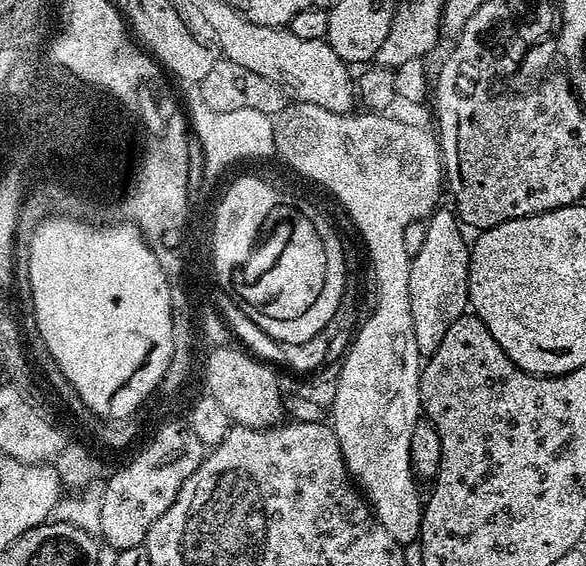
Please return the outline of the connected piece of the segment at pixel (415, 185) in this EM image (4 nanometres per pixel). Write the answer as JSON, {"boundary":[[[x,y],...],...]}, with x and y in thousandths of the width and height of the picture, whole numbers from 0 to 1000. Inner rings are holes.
{"boundary":[[[490,182],[481,196],[466,207],[468,265],[473,281],[478,279],[491,295],[503,297],[512,309],[524,311],[526,316],[538,318],[543,325],[551,325],[584,359],[585,371],[597,380],[599,392],[611,401],[611,410],[618,415],[626,442],[631,443],[631,466],[638,472],[638,546],[633,548],[631,560],[619,572],[616,567],[614,578],[602,588],[601,599],[596,602],[596,608],[599,606],[597,617],[592,618],[590,631],[584,636],[584,652],[578,654],[577,664],[573,663],[572,707],[567,716],[567,730],[570,728],[567,754],[580,781],[580,795],[590,818],[590,829],[597,834],[597,846],[604,850],[611,867],[625,878],[625,889],[630,890],[633,905],[648,922],[648,929],[655,929],[655,936],[662,936],[662,943],[669,943],[669,951],[676,951],[679,961],[691,965],[708,959],[720,936],[724,883],[718,875],[713,878],[715,850],[708,843],[706,827],[700,822],[700,783],[703,781],[703,760],[713,751],[720,728],[720,712],[713,691],[717,689],[724,631],[718,618],[710,611],[710,590],[703,585],[703,551],[696,541],[696,484],[700,482],[703,456],[696,449],[696,442],[689,442],[689,405],[696,401],[696,392],[727,389],[734,376],[749,366],[753,353],[747,352],[753,350],[754,339],[758,346],[754,267],[747,263],[742,235],[735,228],[732,233],[730,228],[718,226],[713,219],[698,219],[693,212],[671,212],[666,201],[604,203],[587,198],[561,198],[546,187],[532,187],[531,184]]]}

